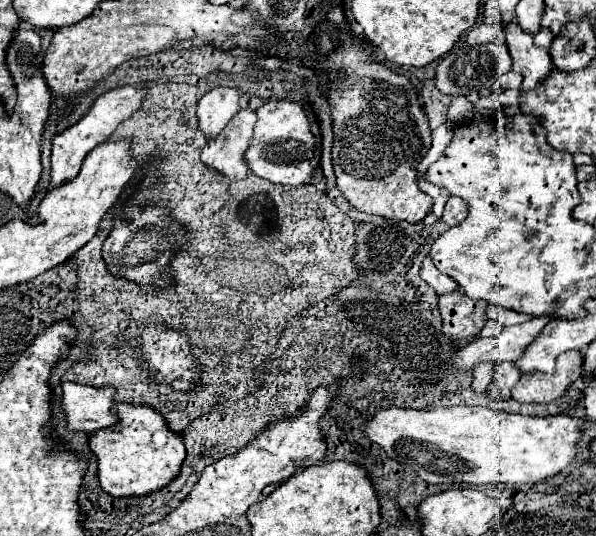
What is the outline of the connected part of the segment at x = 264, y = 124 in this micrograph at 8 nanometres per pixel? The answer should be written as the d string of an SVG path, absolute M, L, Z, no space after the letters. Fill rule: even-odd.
M268 101L260 109L256 109L256 115L258 121L254 125L254 139L246 151L248 167L258 177L264 177L272 183L280 183L286 187L310 185L316 171L316 165L312 165L316 143L304 107L292 101Z

